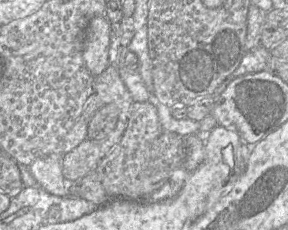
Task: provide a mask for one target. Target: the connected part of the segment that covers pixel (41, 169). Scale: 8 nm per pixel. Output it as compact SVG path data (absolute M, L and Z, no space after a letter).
M51 154L35 159L28 167L37 183L47 192L66 197L71 194L71 184L68 184L63 174L63 154Z

